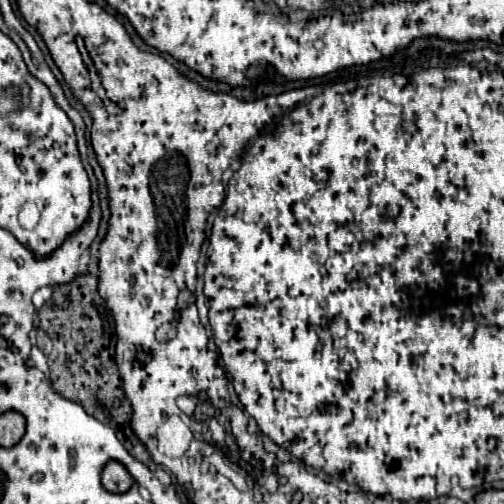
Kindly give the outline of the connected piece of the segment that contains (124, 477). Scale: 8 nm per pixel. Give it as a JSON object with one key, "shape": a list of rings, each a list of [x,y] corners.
{"shape":[[[109,461],[101,471],[101,483],[111,493],[123,493],[133,485],[133,477],[119,461]]]}

